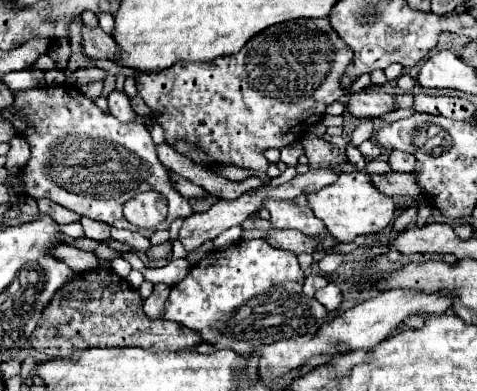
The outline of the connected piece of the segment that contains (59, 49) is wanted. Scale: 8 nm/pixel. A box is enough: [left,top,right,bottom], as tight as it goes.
[48,39,70,69]

